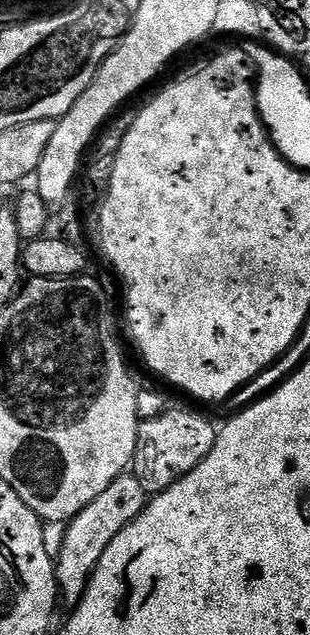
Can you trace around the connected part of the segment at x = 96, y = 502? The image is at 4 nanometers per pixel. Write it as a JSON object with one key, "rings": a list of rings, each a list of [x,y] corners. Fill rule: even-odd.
{"rings":[[[125,472],[119,478],[106,488],[106,492],[101,492],[82,512],[78,512],[67,523],[65,528],[65,540],[62,542],[61,554],[55,558],[56,563],[56,585],[61,599],[64,598],[69,604],[75,604],[80,601],[81,596],[86,592],[90,576],[96,570],[96,566],[102,560],[102,552],[130,524],[148,505],[150,496],[138,484],[136,477],[131,472]]]}

